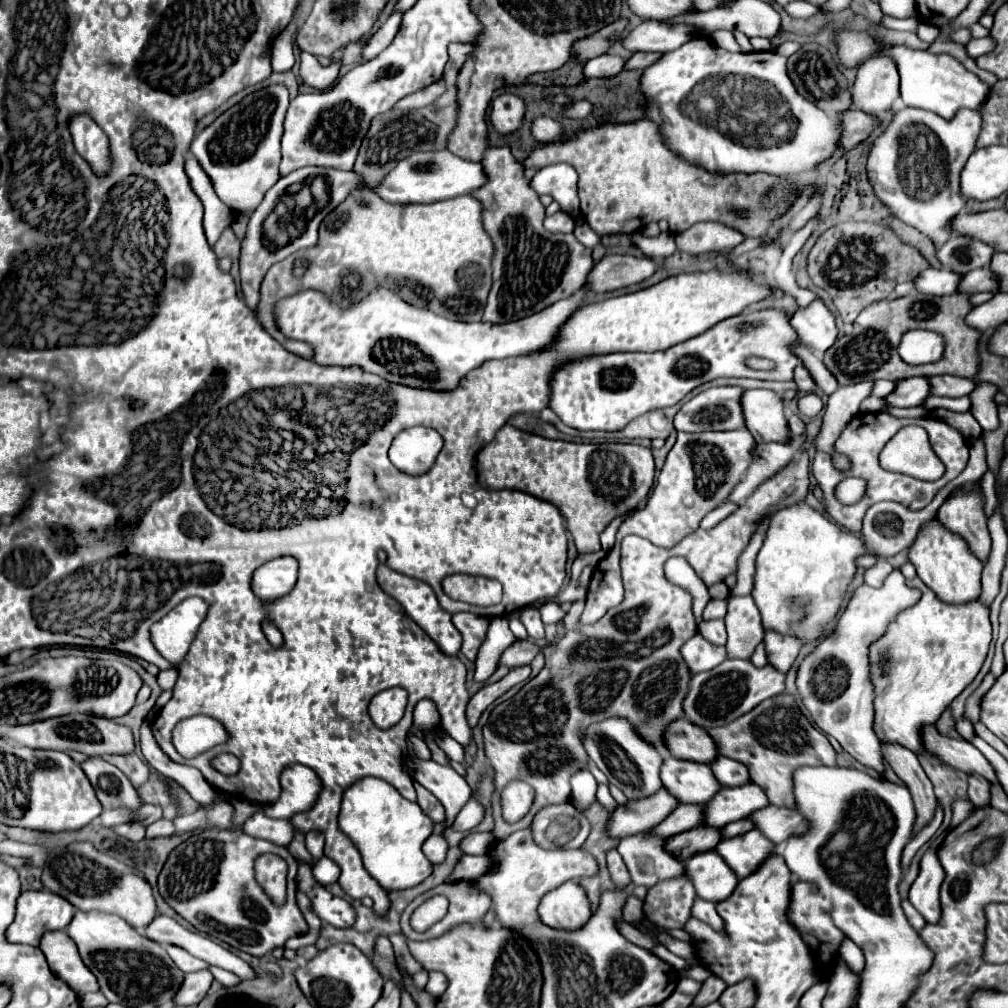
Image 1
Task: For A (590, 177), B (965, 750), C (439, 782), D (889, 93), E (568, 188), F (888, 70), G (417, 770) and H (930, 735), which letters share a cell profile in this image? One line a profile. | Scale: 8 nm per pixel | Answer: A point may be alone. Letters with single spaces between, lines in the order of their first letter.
A
B H
C G
D F
E

